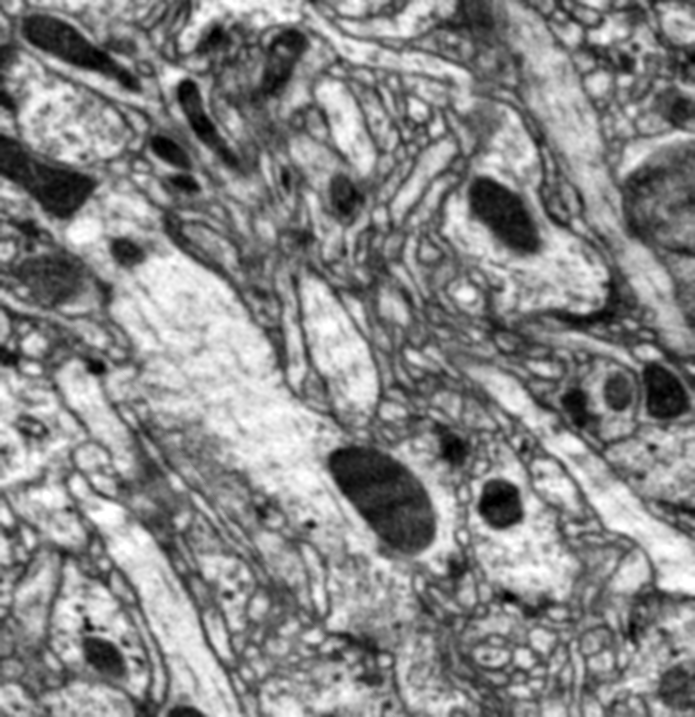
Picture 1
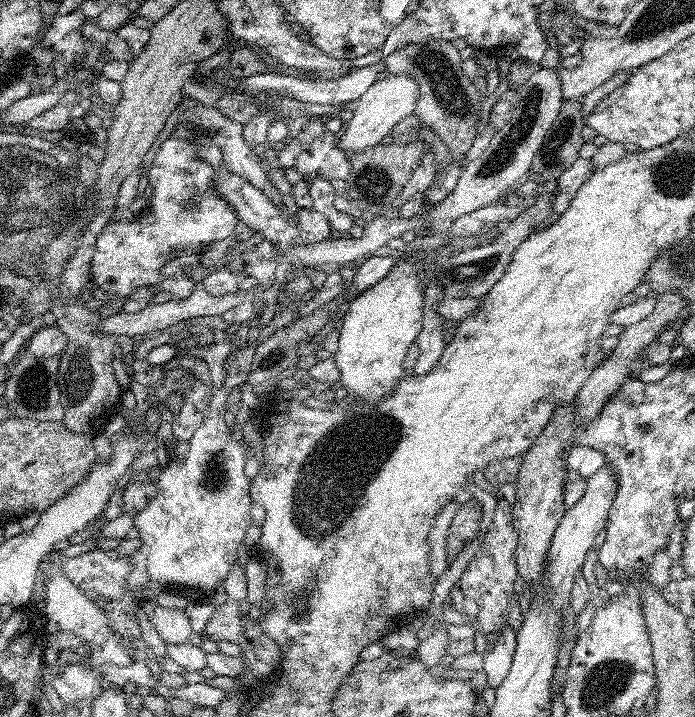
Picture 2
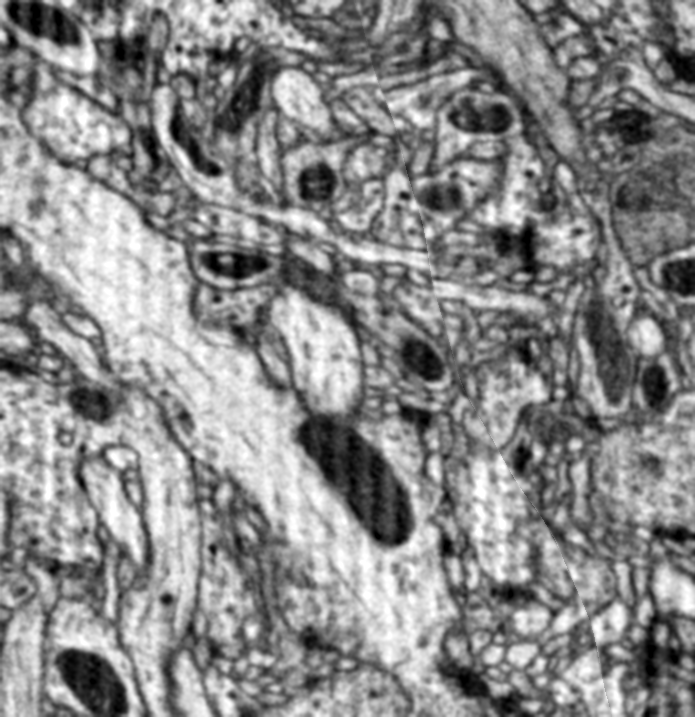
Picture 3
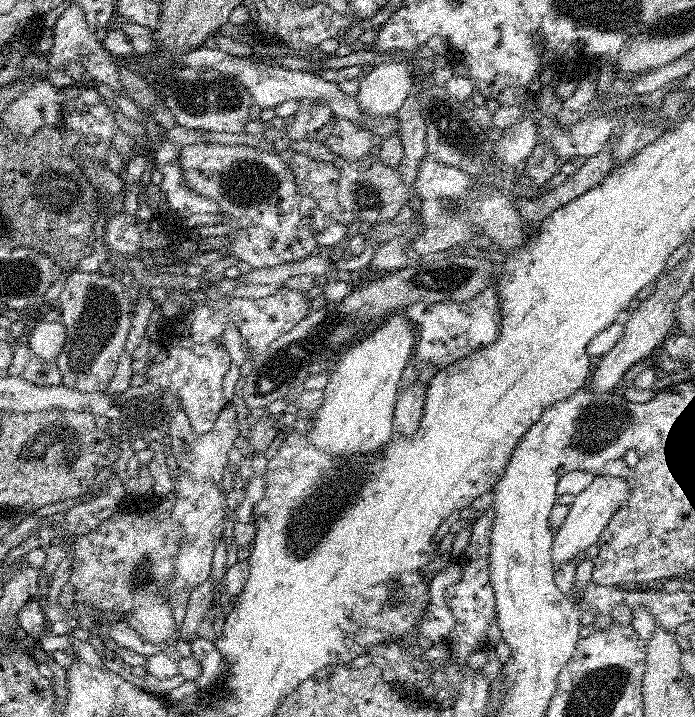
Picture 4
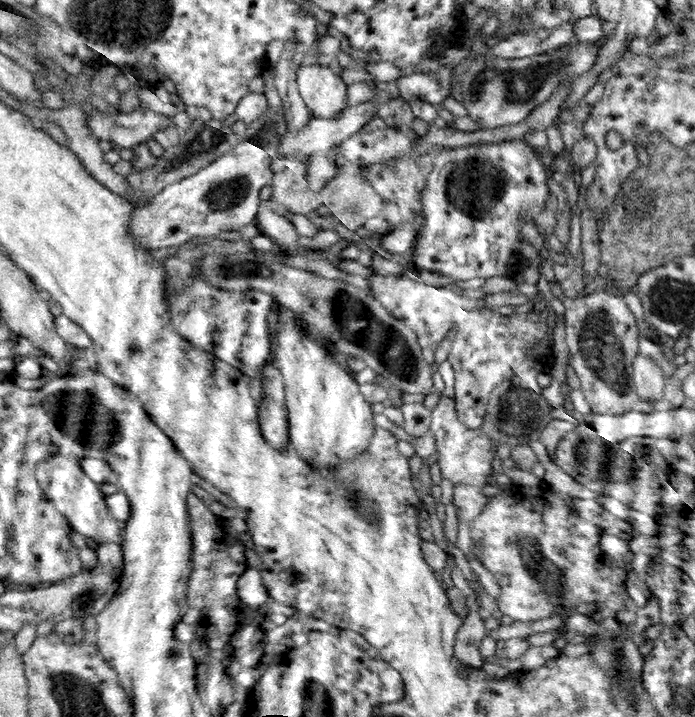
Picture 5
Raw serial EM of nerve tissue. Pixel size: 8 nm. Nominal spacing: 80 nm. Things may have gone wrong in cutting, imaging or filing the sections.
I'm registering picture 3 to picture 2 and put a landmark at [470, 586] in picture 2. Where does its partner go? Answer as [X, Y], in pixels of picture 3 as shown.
[250, 611]

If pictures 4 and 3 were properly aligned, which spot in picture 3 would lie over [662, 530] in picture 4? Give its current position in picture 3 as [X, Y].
[33, 507]

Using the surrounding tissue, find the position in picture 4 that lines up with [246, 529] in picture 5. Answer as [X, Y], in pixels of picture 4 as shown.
[442, 546]

